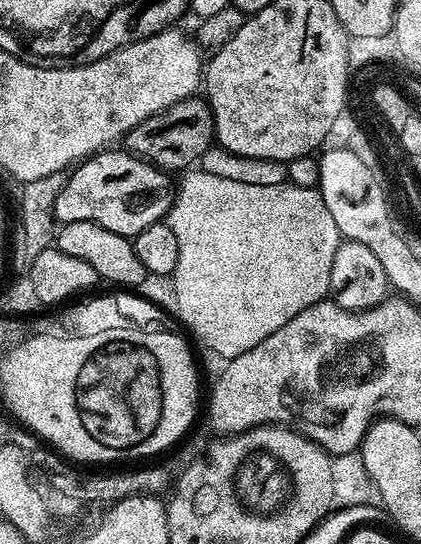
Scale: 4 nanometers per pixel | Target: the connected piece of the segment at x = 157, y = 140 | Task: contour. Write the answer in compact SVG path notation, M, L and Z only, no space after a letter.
M192 96L137 124L126 134L125 146L130 153L164 172L183 172L202 159L203 153L211 149L214 138L215 114L202 97Z

